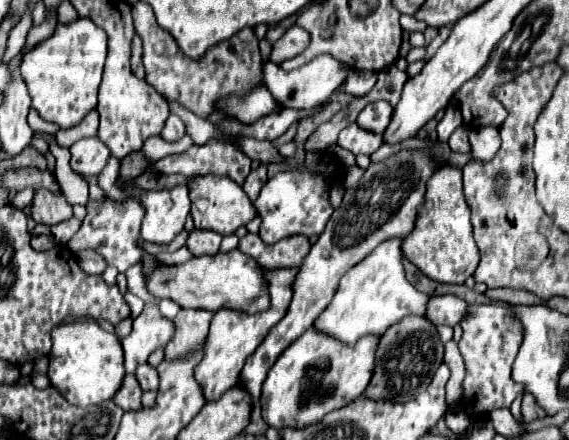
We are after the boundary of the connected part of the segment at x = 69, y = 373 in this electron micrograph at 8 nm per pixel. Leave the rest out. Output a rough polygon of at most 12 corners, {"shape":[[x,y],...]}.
{"shape":[[95,322],[55,328],[49,380],[69,404],[111,400],[123,348]]}

